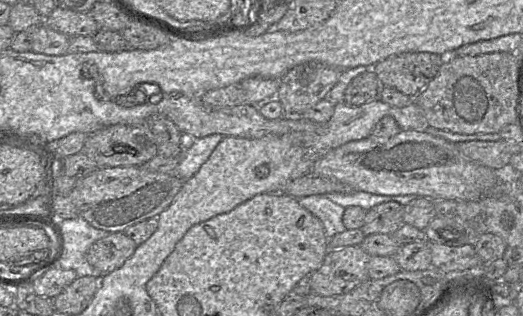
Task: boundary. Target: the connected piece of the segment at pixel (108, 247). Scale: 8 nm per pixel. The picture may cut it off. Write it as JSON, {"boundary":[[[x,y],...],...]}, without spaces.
{"boundary":[[[123,232],[110,233],[89,247],[86,259],[99,275],[106,275],[120,268],[137,246]]]}

